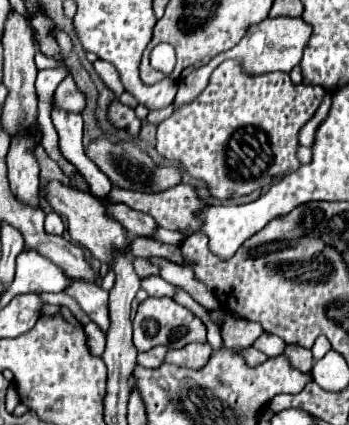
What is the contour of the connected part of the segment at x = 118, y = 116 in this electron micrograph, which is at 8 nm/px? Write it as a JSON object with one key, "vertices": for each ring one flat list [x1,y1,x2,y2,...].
{"vertices":[[119,101,109,107,109,119,111,119,117,127,127,129,131,135,137,135,137,133,139,133,141,121,137,119,135,111,133,111,131,107,127,107,127,105,121,105]]}

